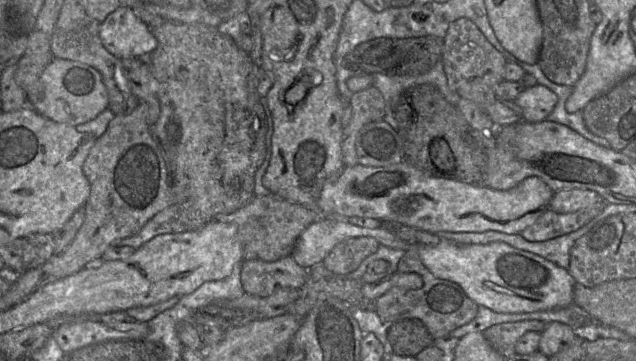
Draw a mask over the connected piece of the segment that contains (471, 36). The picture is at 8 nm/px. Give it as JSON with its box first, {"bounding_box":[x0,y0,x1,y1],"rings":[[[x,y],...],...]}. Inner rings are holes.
{"bounding_box":[441,17,508,113],"rings":[[[462,17],[449,25],[443,40],[441,61],[449,89],[461,98],[473,101],[488,113],[488,109],[497,99],[496,88],[504,80],[508,61],[473,21]]]}

